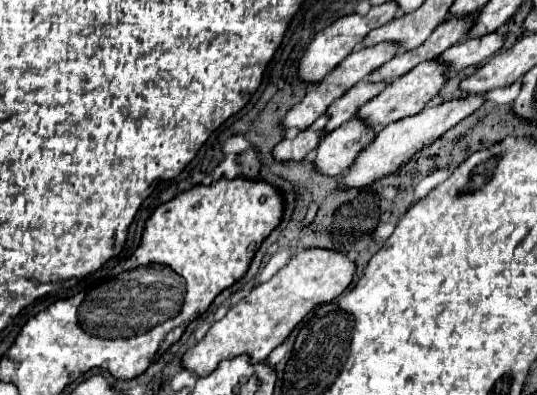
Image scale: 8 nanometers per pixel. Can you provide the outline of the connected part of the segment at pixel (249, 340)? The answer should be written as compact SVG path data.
M308 248L298 252L278 274L256 286L242 302L232 306L222 320L214 322L204 340L184 354L182 364L198 376L206 376L210 370L218 368L218 362L240 354L250 354L252 362L266 360L310 310L338 298L352 284L354 276L356 262L348 260L344 252L328 248Z

